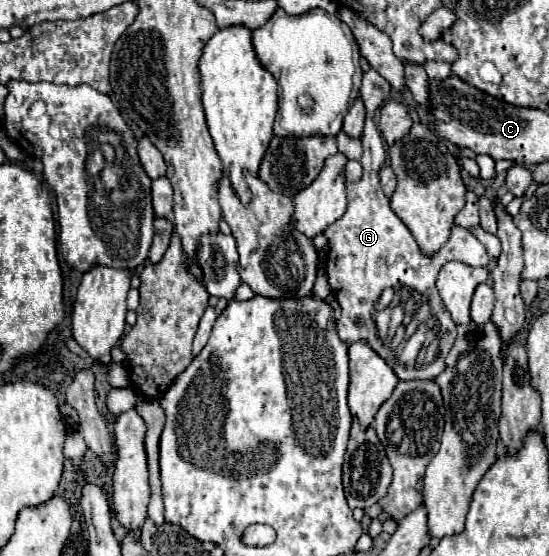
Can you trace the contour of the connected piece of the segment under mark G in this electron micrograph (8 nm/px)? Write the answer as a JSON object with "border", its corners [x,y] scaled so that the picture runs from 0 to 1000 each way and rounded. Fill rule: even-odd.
{"border":[[[679,124],[661,131],[658,178],[661,178],[665,200],[668,200],[665,236],[658,246],[661,318],[650,329],[632,326],[632,362],[636,362],[632,379],[617,397],[599,405],[592,415],[592,426],[599,430],[596,498],[599,498],[603,520],[621,549],[621,574],[614,577],[617,610],[628,621],[639,621],[639,617],[661,610],[672,617],[672,624],[679,624],[679,631],[687,631],[687,638],[694,638],[709,653],[709,660],[716,660],[719,674],[730,685],[756,685],[756,682],[774,685],[774,682],[792,682],[811,664],[807,646],[814,642],[814,635],[821,631],[825,613],[829,613],[829,581],[821,577],[821,567],[811,556],[811,549],[803,545],[803,534],[792,520],[796,491],[803,487],[803,480],[811,473],[825,469],[825,466],[832,466],[854,480],[887,480],[891,459],[887,459],[883,444],[854,415],[847,415],[843,408],[832,408],[832,405],[825,408],[818,433],[796,455],[774,459],[763,448],[749,415],[738,408],[738,401],[709,372],[709,358],[701,354],[701,347],[694,344],[694,333],[690,333],[690,304],[701,290],[701,261],[698,261],[698,250],[694,250],[694,243],[683,228],[683,218],[679,218],[683,200],[709,171],[712,171],[712,153],[705,142],[698,142]],[[701,516],[749,516],[749,520],[778,531],[781,552],[789,552],[789,567],[796,567],[800,588],[803,588],[803,631],[796,635],[796,646],[789,646],[789,653],[781,653],[781,660],[738,660],[734,653],[727,653],[727,646],[716,638],[716,631],[709,631],[709,624],[701,624],[694,617],[694,610],[687,606],[679,559],[683,559],[683,545]]]}

